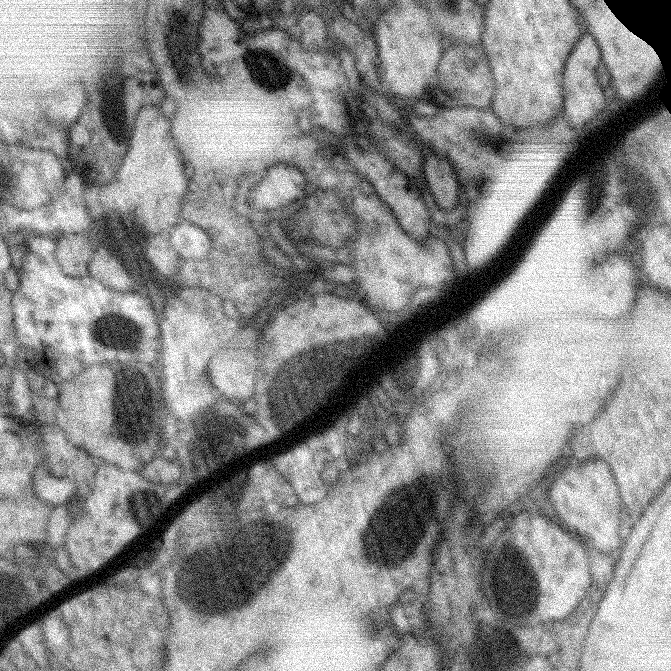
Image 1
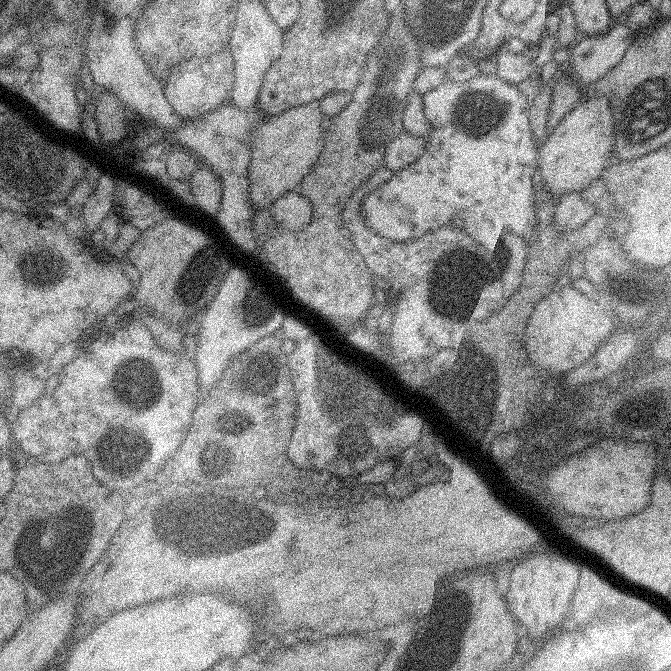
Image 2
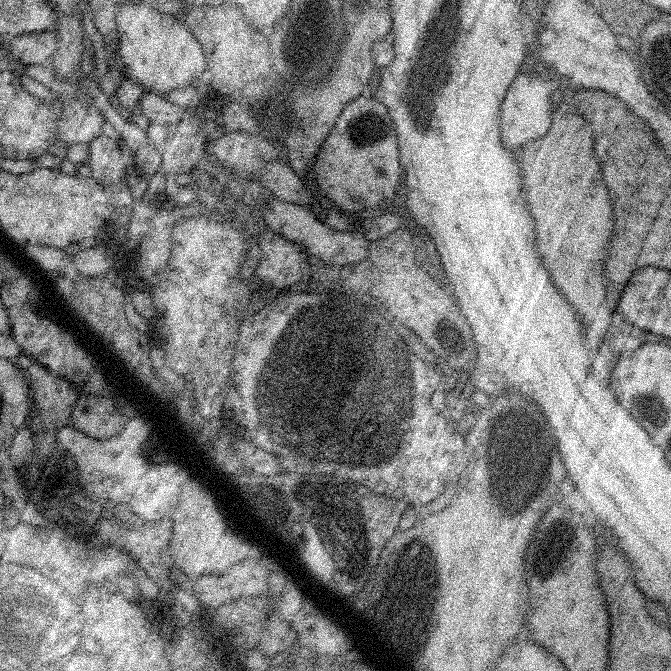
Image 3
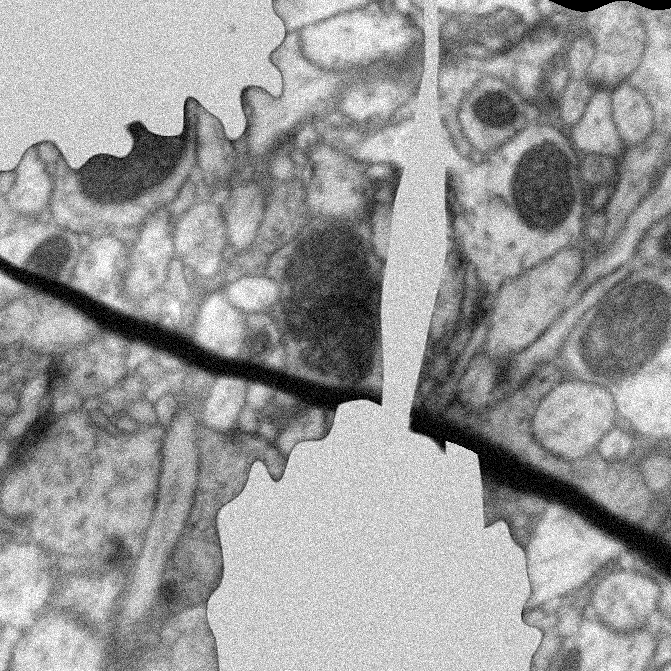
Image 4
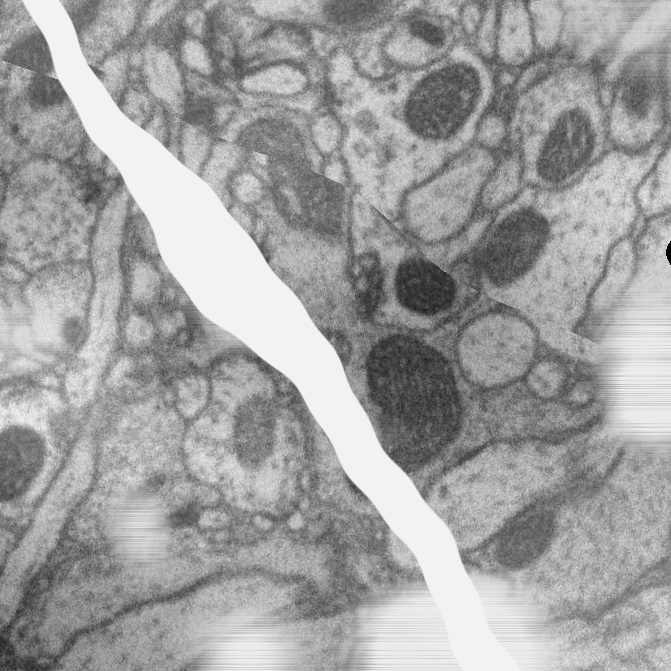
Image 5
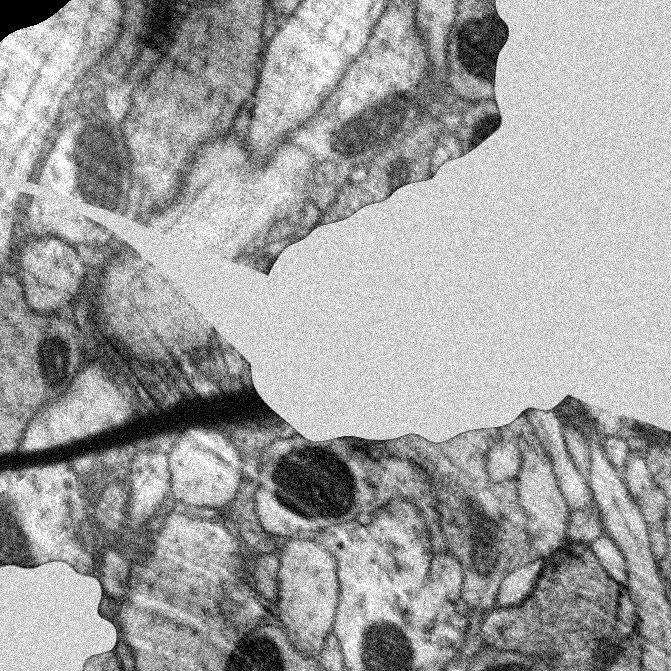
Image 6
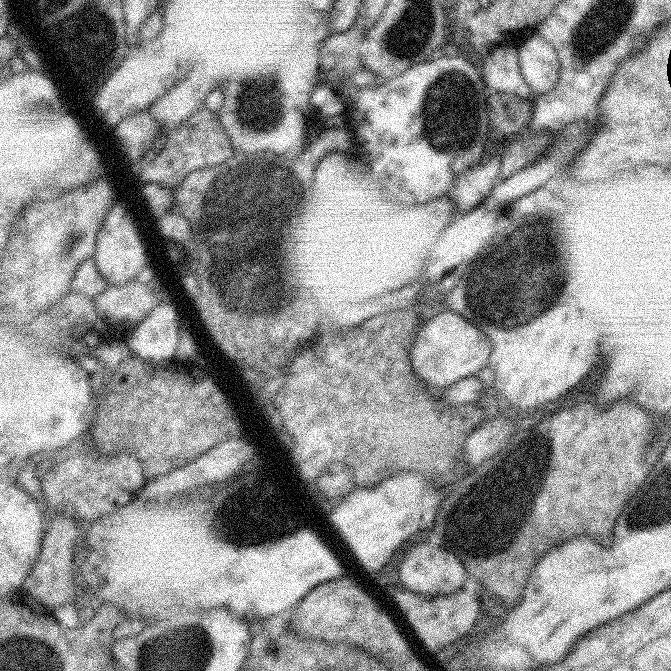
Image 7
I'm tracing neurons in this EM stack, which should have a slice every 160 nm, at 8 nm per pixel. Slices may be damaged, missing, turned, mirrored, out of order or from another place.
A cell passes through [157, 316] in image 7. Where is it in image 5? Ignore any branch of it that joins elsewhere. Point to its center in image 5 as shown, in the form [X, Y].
[141, 333]

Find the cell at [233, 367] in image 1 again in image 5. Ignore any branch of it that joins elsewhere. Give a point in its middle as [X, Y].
[194, 390]

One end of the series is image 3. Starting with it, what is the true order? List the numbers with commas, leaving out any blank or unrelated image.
3, 1, 2, 6, 5, 4, 7

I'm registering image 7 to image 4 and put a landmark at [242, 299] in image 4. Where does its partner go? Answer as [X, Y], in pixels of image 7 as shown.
[162, 208]

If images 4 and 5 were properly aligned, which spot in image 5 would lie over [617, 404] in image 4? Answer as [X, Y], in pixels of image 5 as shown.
[529, 340]

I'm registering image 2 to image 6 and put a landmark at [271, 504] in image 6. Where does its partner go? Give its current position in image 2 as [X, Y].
[527, 255]

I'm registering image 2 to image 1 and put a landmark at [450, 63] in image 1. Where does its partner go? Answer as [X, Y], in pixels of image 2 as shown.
[624, 156]

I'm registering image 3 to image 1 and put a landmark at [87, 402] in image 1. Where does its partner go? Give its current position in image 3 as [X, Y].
[193, 518]

